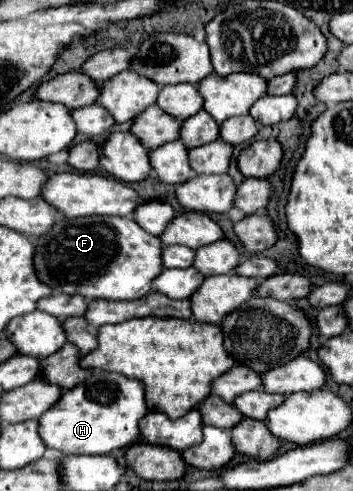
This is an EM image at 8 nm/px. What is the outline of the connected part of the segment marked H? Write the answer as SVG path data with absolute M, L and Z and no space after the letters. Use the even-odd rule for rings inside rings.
M94 370L82 384L62 392L60 400L38 418L38 434L46 448L54 448L64 456L110 454L138 440L138 420L146 412L144 386L140 382L114 372Z

